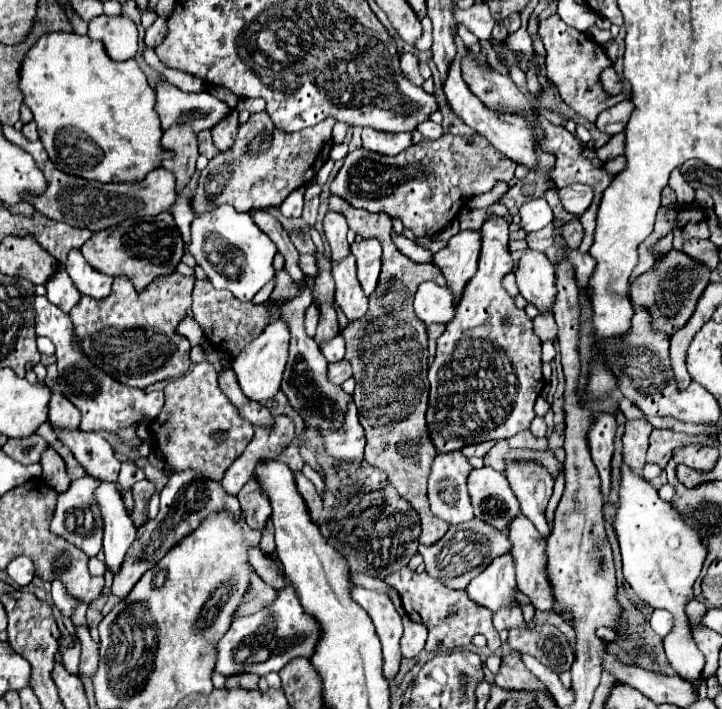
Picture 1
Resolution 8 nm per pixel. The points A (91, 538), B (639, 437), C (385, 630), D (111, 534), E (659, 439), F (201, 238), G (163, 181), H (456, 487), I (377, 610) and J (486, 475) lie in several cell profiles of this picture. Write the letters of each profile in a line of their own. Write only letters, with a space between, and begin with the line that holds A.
A
B
C I
D
E
F
G
H
J

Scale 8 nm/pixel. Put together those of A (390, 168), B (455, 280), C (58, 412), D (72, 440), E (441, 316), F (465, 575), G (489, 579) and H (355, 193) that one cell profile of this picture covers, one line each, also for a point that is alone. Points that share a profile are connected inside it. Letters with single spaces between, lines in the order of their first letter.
A H
B
C
D
E
F
G

